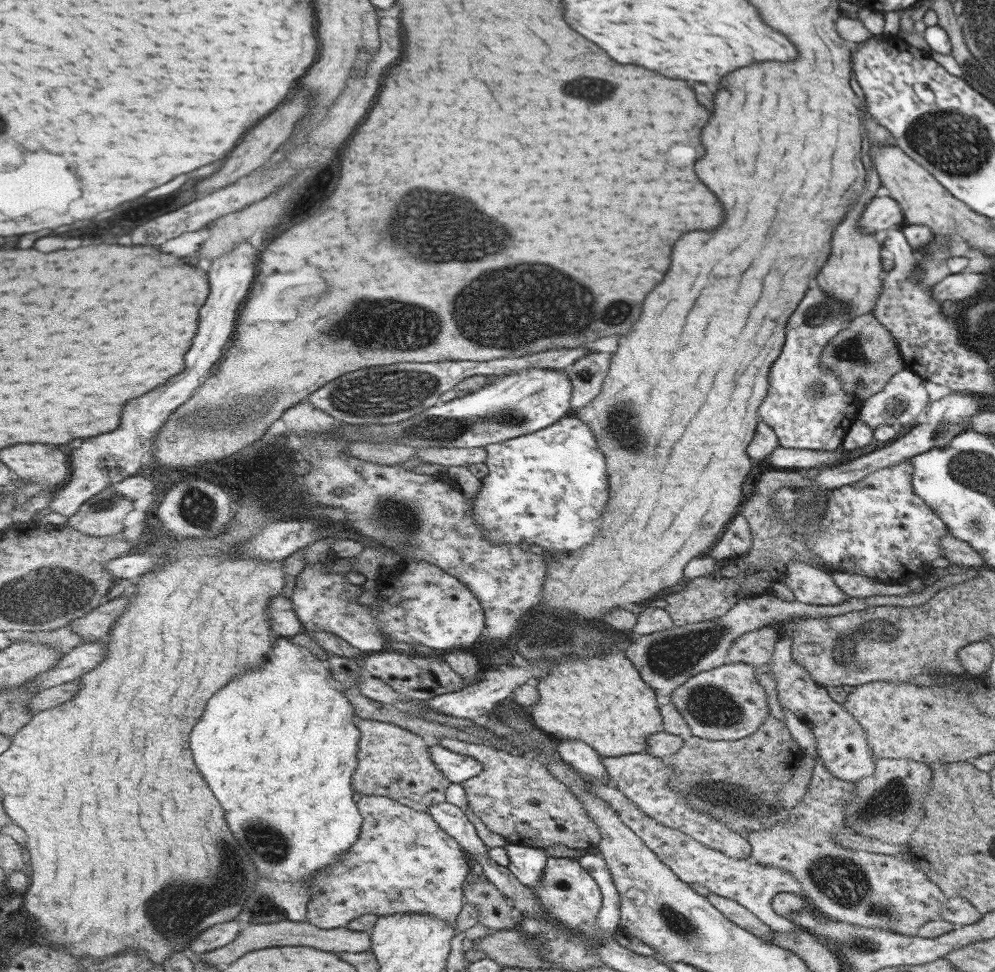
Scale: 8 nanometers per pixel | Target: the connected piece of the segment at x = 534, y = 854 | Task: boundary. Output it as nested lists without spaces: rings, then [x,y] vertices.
[[[509,842],[503,847],[508,856],[506,868],[522,885],[532,890],[542,875],[543,867],[548,859],[547,853],[540,848]]]

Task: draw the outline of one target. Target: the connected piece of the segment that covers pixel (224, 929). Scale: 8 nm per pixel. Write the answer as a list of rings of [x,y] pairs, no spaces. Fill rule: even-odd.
[[[235,920],[215,924],[205,932],[198,934],[190,944],[190,949],[197,953],[206,953],[231,944],[241,932],[241,924]]]

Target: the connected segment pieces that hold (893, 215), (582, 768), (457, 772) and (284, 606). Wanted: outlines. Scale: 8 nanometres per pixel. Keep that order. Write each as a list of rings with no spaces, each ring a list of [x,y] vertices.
[[[891,196],[873,197],[865,205],[864,212],[861,214],[861,231],[875,234],[882,230],[889,230],[902,220],[900,207]]]
[[[581,739],[554,740],[554,744],[558,758],[575,769],[575,771],[595,777],[599,780],[599,784],[607,780],[601,757]]]
[[[432,745],[431,759],[437,770],[440,770],[441,774],[445,775],[445,778],[448,778],[449,782],[453,782],[453,784],[460,784],[481,772],[481,765],[474,758],[454,754],[441,746]]]
[[[276,596],[268,608],[274,636],[292,637],[301,634],[303,623],[293,606],[292,597]]]

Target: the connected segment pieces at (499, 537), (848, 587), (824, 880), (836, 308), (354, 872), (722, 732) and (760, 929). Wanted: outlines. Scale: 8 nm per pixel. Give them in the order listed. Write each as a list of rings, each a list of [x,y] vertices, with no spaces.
[[[573,416],[560,418],[553,425],[501,442],[485,445],[488,474],[480,479],[481,488],[473,497],[473,514],[480,523],[481,534],[493,544],[535,544],[547,552],[579,550],[591,542],[601,526],[601,508],[597,502],[607,488],[607,472],[601,450],[591,430]]]
[[[835,570],[830,573],[835,586],[849,598],[867,598],[867,596],[905,596],[910,594],[909,588],[904,583],[873,583],[863,575]]]
[[[787,710],[784,712],[784,724],[789,734],[793,737],[797,746],[801,748],[804,756],[815,758],[815,767],[811,774],[811,780],[807,785],[807,791],[799,802],[788,811],[783,823],[779,823],[769,830],[762,830],[749,836],[750,861],[765,864],[769,867],[782,868],[789,871],[793,878],[802,886],[800,896],[805,899],[807,906],[814,913],[821,912],[826,918],[832,918],[849,924],[864,926],[865,928],[880,928],[891,930],[895,934],[913,936],[919,926],[923,926],[929,920],[941,918],[940,910],[946,904],[946,896],[939,887],[934,884],[915,863],[903,861],[898,856],[875,855],[863,850],[851,850],[844,848],[836,842],[838,834],[845,830],[844,804],[856,791],[855,783],[845,782],[828,773],[821,758],[816,751],[816,744],[820,737],[801,718]]]
[[[814,287],[805,294],[805,302],[797,306],[797,314],[789,318],[789,342],[784,340],[781,358],[777,357],[777,366],[773,366],[773,394],[765,399],[765,406],[761,406],[761,420],[775,433],[779,447],[803,450],[832,451],[839,448],[842,438],[853,421],[857,419],[861,400],[856,396],[845,394],[836,374],[830,368],[819,366],[819,355],[827,342],[847,326],[853,318],[846,306],[825,294],[823,290]]]
[[[362,795],[357,802],[361,802],[361,818],[365,818],[365,826],[361,826],[361,838],[357,838],[357,842],[340,858],[340,861],[333,865],[332,868],[325,869],[324,872],[317,873],[316,878],[311,880],[312,898],[305,904],[307,906],[307,921],[314,926],[321,926],[321,928],[336,929],[349,926],[349,922],[355,920],[364,914],[376,914],[378,917],[388,914],[397,913],[421,913],[428,915],[435,915],[437,918],[443,919],[445,922],[455,924],[455,916],[461,910],[461,886],[464,886],[463,880],[467,876],[467,863],[459,844],[451,835],[447,834],[436,822],[433,822],[432,816],[427,812],[413,810],[408,806],[403,806],[395,799],[385,798],[382,796],[365,796]]]
[[[725,662],[717,668],[694,674],[683,685],[675,688],[670,694],[670,702],[687,724],[690,735],[714,741],[735,741],[756,733],[769,714],[764,688],[755,680],[757,671],[758,669],[749,663]]]
[[[707,893],[705,897],[726,919],[736,923],[737,926],[744,927],[745,930],[753,933],[762,941],[773,943],[770,942],[772,937],[770,927],[762,923],[752,911],[747,910],[738,902],[723,898],[721,895]]]

